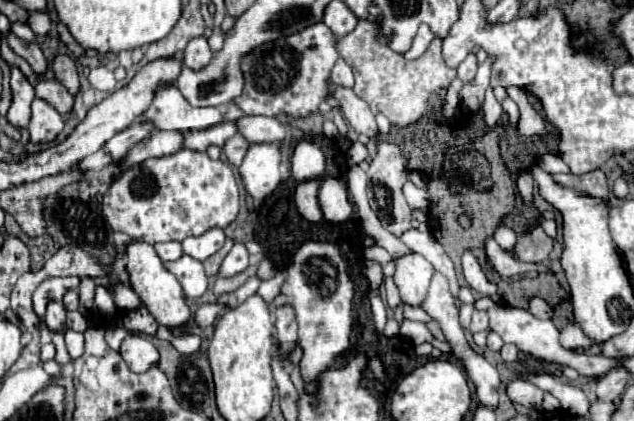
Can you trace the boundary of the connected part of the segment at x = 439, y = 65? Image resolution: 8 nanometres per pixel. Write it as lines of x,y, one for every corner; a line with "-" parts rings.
361,20
357,28
337,42
337,52
353,68
353,92
363,98
377,114
385,114
395,126
415,124
427,112
427,100
433,92
449,88
455,70
447,68
441,56
441,38
433,38
425,54
417,60
407,60
403,54
393,52
389,46
377,42
377,26

